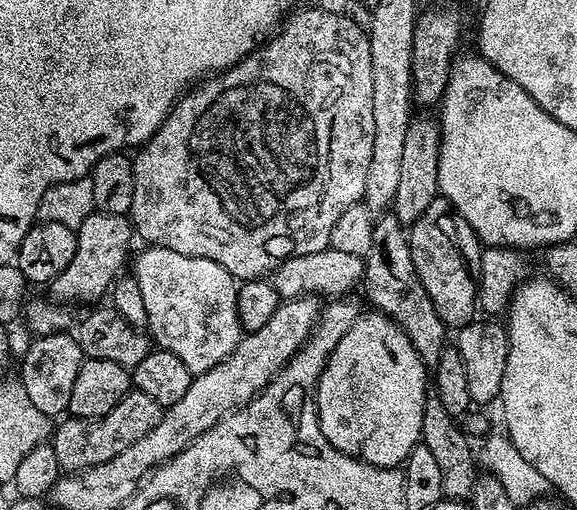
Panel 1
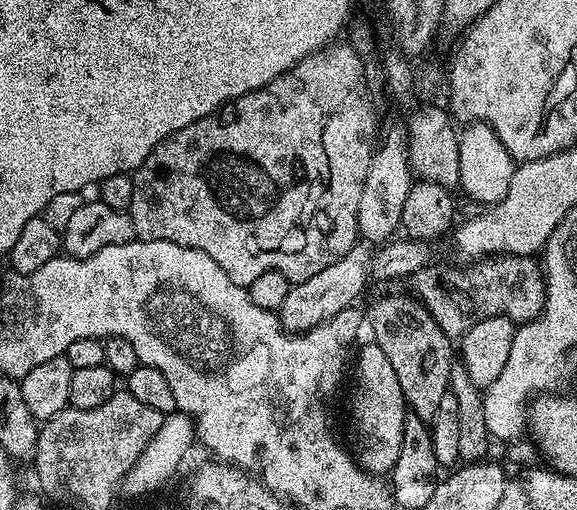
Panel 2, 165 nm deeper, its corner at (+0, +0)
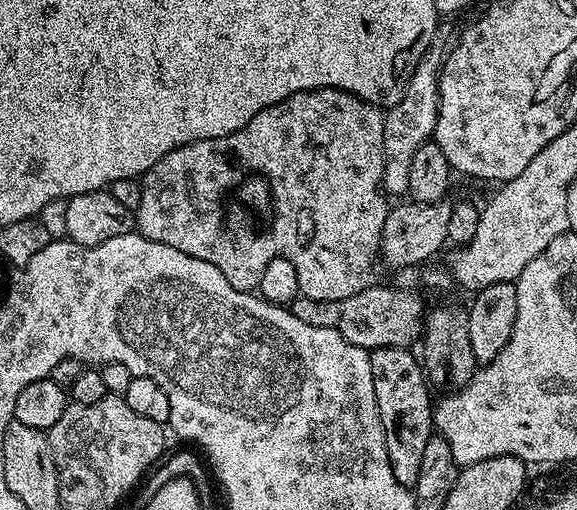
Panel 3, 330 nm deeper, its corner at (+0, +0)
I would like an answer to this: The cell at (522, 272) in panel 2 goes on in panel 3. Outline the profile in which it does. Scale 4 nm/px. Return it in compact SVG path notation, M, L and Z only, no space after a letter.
M373 286L350 298L337 300L315 300L299 295L292 301L290 311L298 318L302 318L302 322L310 322L310 326L338 330L338 334L342 334L346 342L359 348L411 349L421 339L426 304L404 288Z

